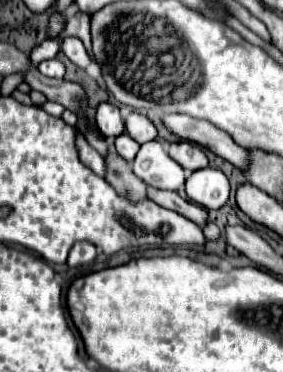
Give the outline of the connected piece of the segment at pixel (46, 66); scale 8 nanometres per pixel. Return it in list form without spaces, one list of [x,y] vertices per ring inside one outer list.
[[[56,58],[52,60],[44,60],[38,64],[38,70],[44,74],[44,76],[50,76],[50,78],[64,78],[64,64]]]

